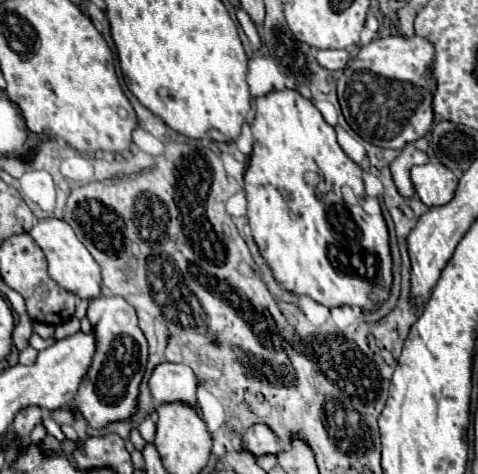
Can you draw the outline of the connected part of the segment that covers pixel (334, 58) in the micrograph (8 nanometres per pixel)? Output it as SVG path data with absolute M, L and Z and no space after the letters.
M318 50L316 60L326 70L342 70L348 64L348 52L346 50Z

